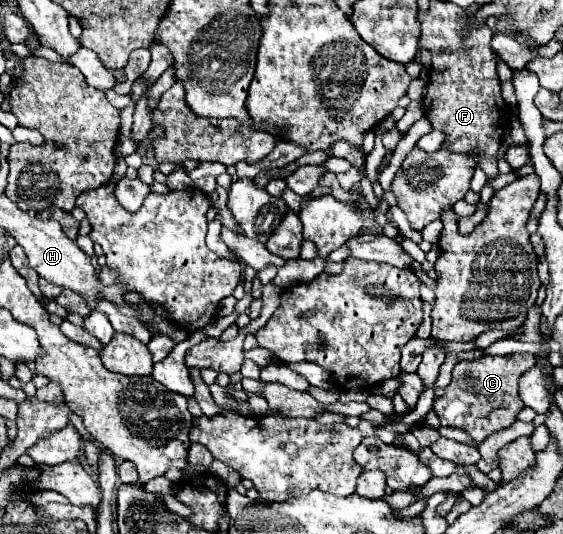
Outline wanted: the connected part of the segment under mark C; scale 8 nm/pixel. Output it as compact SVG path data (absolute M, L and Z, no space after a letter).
M534 354L486 356L474 362L458 362L452 370L452 382L446 394L436 402L442 426L466 430L474 440L484 440L492 432L504 430L516 422L524 404L518 398L518 378L534 366Z

